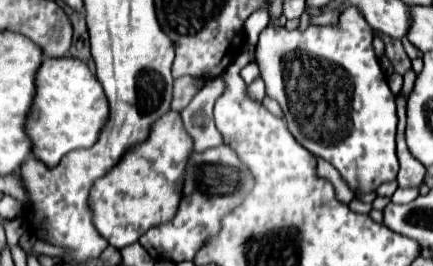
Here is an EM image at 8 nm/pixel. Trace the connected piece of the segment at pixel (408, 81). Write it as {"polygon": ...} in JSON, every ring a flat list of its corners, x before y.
{"polygon":[[410,69,410,71,408,71,404,76,403,76,403,87,402,87,402,91,399,94,400,96,397,97,397,99,405,99,407,100,408,96,405,95,409,95,413,89,415,80,416,80,416,74,414,73,414,71,412,71,412,69]]}

